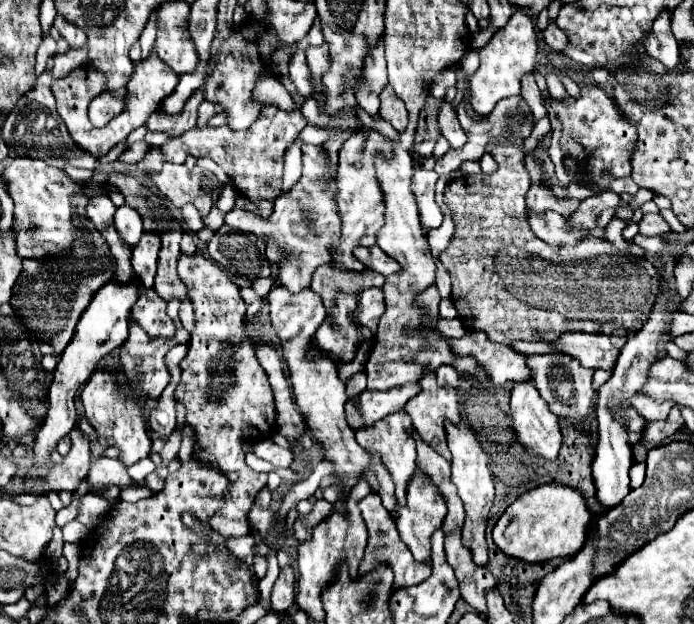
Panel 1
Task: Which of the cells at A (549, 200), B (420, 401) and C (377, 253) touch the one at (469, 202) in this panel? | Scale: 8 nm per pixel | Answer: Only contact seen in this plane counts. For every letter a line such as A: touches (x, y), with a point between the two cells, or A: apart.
A: touches (526, 195)
B: apart
C: apart

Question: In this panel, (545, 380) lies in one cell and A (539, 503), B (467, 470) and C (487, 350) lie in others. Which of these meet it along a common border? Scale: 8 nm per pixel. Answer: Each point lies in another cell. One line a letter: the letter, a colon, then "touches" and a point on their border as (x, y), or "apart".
A: apart
B: apart
C: touches (527, 366)

